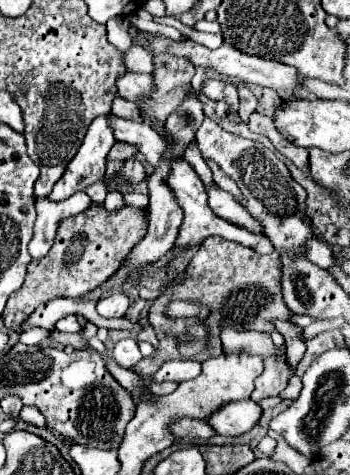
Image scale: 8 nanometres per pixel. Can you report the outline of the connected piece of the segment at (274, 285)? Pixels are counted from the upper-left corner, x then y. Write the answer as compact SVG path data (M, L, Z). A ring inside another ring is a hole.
M210 236L208 240L204 240L204 244L200 246L200 250L192 258L192 262L188 264L186 272L182 274L182 280L178 284L174 284L174 288L170 288L158 300L154 300L154 304L150 306L148 320L154 326L156 336L158 336L158 340L162 344L158 346L158 350L150 358L140 360L132 368L132 372L136 372L142 378L148 378L166 360L182 356L180 350L178 350L178 344L174 344L174 340L166 338L166 334L176 334L180 338L186 338L188 328L192 324L196 324L198 320L192 320L192 318L186 318L186 320L168 318L164 314L166 304L176 300L176 298L188 298L188 300L206 304L212 310L210 316L204 320L204 324L208 326L208 342L210 342L210 350L208 350L206 358L220 354L220 348L222 348L220 336L218 336L218 328L220 326L234 326L234 328L246 328L246 330L272 332L274 326L272 326L270 320L290 320L294 316L286 308L286 304L282 300L280 274L282 274L280 272L280 260L278 260L276 252L260 256L260 254L252 252L250 248L244 248L242 244L234 244L234 242L224 240L220 236Z

